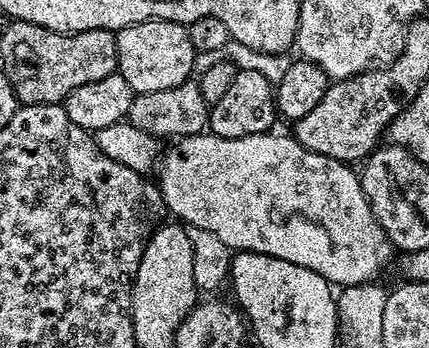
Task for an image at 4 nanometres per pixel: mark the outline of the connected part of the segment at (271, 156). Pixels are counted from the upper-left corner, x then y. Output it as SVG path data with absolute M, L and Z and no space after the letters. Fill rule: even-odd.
M210 132L201 134L190 134L187 138L180 138L174 143L171 151L162 155L157 166L157 185L163 194L163 204L168 211L176 214L180 223L187 226L205 228L209 232L214 232L232 252L257 252L265 256L277 256L277 260L289 260L289 264L301 264L313 272L317 272L321 277L336 287L342 288L349 285L361 285L363 283L374 283L387 266L387 261L393 255L391 242L385 236L381 224L373 216L369 208L369 200L359 183L359 174L356 173L348 163L338 162L329 156L321 156L317 152L311 152L305 148L290 133L275 134L268 132L265 134L254 134L253 136L241 136L240 138L222 138Z

